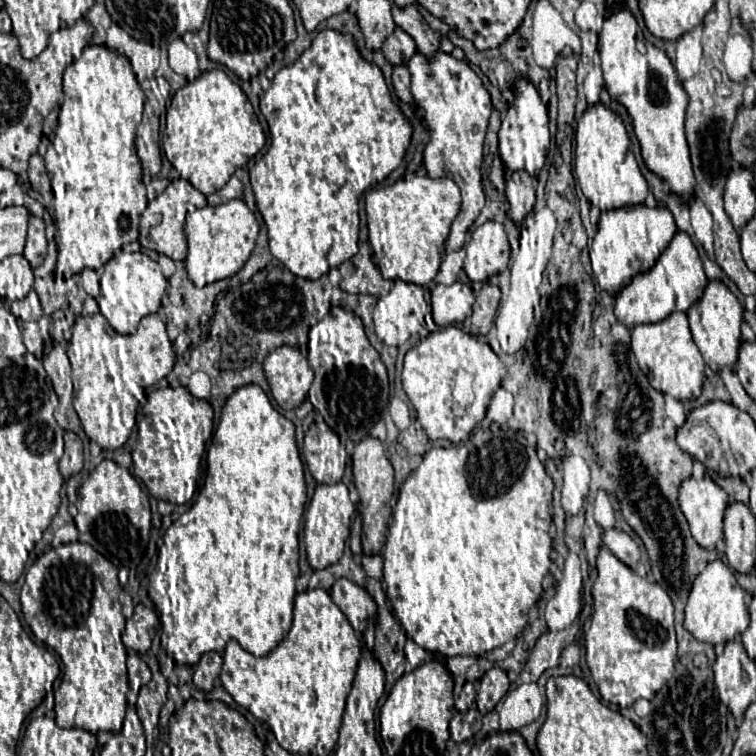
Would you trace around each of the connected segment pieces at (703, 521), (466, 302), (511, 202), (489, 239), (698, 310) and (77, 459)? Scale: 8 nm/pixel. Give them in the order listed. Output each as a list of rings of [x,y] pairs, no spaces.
[[[704,475],[702,479],[686,477],[678,483],[680,511],[684,513],[696,543],[706,549],[714,549],[716,543],[722,539],[722,517],[724,517],[724,509],[728,507],[728,503],[730,503],[730,499],[728,499],[726,491],[718,483],[714,483],[708,475]]]
[[[452,283],[452,285],[436,285],[432,289],[432,317],[434,323],[440,327],[462,323],[472,315],[474,305],[474,291],[466,283]]]
[[[516,171],[506,181],[506,199],[508,199],[508,217],[520,225],[526,213],[532,213],[536,205],[536,183],[526,175],[526,171]]]
[[[486,221],[476,227],[466,241],[464,271],[470,281],[486,281],[508,267],[510,245],[504,227],[494,221]]]
[[[708,281],[698,301],[694,301],[688,309],[690,319],[690,331],[694,337],[694,343],[698,345],[704,361],[714,369],[720,371],[724,365],[734,367],[738,357],[738,345],[742,341],[740,335],[740,323],[742,323],[742,305],[734,297],[734,293],[722,283],[722,281]]]
[[[66,433],[64,443],[66,443],[66,451],[60,459],[60,473],[68,481],[72,475],[82,471],[82,443],[74,433]]]

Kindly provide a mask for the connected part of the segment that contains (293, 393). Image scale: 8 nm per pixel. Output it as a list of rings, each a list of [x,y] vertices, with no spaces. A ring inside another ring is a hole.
[[[278,347],[264,359],[262,367],[272,395],[284,411],[296,409],[306,399],[314,373],[296,347]]]

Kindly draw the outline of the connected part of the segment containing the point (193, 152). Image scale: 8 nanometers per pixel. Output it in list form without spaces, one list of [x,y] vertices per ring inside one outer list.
[[[222,69],[206,71],[196,81],[178,89],[166,113],[164,153],[178,175],[204,195],[222,189],[234,171],[244,167],[264,143],[262,127],[248,97]]]

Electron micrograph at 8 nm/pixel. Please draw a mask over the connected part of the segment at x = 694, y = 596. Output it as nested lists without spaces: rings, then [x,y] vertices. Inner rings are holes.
[[[710,561],[704,571],[692,583],[688,603],[684,609],[684,629],[690,631],[698,641],[706,643],[726,643],[736,639],[750,623],[750,615],[746,609],[744,589],[738,585],[734,573],[720,561]]]

